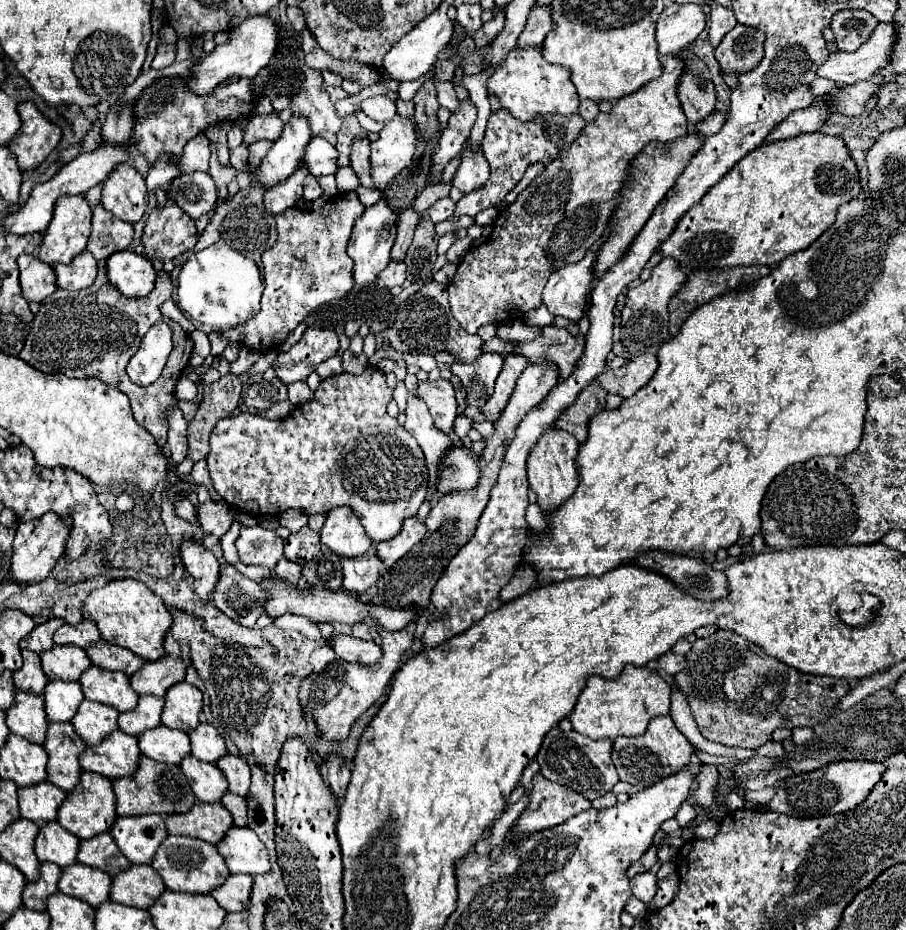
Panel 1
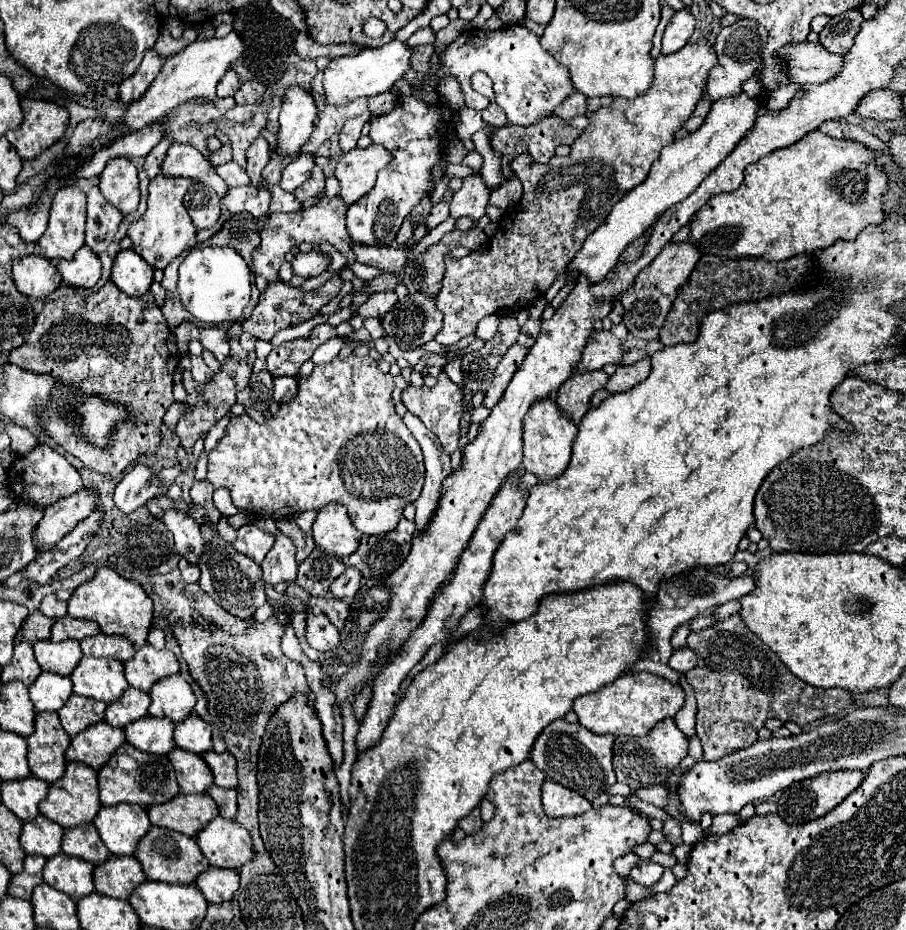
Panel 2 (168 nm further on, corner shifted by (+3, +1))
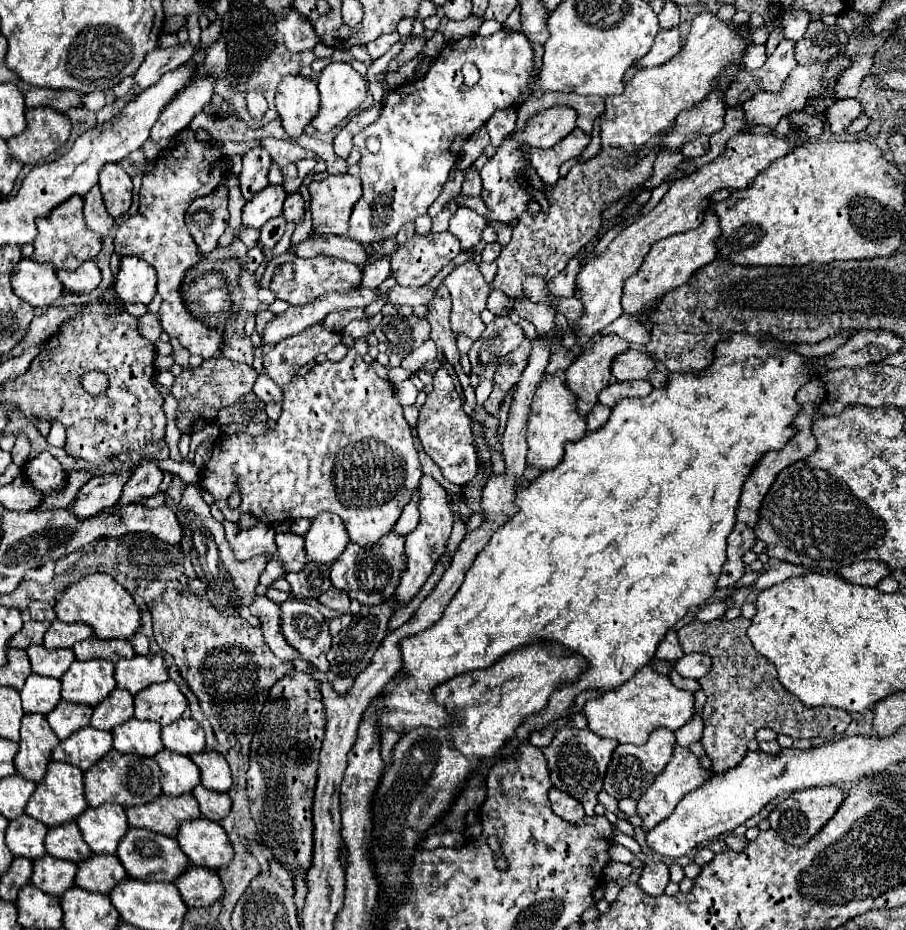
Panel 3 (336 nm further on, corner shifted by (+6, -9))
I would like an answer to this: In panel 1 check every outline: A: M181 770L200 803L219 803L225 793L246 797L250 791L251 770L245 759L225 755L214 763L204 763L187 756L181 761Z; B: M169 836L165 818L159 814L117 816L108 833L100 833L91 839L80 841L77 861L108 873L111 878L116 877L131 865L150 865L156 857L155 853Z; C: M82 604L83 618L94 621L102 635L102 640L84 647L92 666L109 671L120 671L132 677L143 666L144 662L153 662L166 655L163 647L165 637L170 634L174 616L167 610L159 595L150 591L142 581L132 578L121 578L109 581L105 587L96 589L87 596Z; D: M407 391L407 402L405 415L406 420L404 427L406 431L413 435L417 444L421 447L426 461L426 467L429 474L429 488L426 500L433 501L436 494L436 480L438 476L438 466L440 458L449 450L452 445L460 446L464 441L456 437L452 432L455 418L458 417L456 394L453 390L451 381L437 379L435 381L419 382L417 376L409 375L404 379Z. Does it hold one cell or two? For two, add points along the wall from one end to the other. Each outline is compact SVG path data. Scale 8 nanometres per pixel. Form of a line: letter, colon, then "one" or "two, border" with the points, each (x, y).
A: two, border (213, 764), (226, 778), (228, 791)
B: two, border (108, 831), (122, 854), (132, 864)
C: two, border (102, 640), (124, 646), (144, 661)
D: two, border (419, 382), (416, 389), (417, 395), (425, 403), (434, 425), (451, 439), (452, 444)

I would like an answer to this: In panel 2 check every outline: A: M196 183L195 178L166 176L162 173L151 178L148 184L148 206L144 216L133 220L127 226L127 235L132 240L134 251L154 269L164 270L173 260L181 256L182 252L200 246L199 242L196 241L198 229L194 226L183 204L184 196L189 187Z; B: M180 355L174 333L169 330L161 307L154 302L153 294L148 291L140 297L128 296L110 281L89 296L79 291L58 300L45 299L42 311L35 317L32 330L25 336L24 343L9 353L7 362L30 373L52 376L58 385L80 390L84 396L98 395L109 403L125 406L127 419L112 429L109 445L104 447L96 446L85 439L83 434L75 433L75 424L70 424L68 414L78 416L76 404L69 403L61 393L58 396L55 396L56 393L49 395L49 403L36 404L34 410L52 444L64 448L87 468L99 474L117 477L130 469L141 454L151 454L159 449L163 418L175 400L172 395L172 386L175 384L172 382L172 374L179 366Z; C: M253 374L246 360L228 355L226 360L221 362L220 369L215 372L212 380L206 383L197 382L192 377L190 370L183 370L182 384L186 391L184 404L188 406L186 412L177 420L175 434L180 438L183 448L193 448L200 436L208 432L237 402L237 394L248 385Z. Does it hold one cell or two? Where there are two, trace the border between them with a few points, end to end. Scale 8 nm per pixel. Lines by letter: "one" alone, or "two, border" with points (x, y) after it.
A: one
B: one
C: one

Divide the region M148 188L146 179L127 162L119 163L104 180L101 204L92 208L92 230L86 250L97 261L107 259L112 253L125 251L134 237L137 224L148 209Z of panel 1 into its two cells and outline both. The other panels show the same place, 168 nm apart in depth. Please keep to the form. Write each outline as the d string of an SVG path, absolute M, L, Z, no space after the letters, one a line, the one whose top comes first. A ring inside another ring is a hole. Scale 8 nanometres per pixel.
M127 162L119 163L104 180L101 204L113 217L134 226L148 209L146 179Z
M102 204L92 208L92 230L86 250L97 261L107 259L112 253L125 251L134 237L134 226L116 219Z

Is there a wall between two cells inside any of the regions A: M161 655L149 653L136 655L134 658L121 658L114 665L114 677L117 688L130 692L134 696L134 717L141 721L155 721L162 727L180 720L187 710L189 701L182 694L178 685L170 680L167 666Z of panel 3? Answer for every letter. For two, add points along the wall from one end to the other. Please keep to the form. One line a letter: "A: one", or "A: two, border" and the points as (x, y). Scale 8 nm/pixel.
A: two, border (169, 680), (151, 684), (134, 697)

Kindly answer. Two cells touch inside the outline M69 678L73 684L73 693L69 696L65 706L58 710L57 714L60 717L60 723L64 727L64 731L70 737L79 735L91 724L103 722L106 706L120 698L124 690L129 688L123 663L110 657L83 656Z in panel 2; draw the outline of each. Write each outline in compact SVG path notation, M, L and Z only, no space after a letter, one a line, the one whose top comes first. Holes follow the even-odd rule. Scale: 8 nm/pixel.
M83 656L69 678L73 694L101 700L106 705L120 698L129 688L123 663L110 657Z
M72 693L68 702L58 710L57 714L60 717L60 723L64 727L64 731L70 737L74 737L86 730L91 724L103 722L106 706L101 700L94 700Z

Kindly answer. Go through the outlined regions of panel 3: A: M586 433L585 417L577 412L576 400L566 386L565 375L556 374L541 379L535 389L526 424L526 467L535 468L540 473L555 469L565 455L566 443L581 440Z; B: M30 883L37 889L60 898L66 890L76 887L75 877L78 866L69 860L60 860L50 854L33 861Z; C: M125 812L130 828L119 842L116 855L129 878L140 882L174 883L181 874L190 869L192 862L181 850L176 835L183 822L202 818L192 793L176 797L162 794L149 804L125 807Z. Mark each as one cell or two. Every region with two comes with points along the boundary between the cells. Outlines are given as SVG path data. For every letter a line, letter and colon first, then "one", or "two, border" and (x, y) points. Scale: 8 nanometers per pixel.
A: one
B: one
C: two, border (130, 827), (142, 827), (175, 837)

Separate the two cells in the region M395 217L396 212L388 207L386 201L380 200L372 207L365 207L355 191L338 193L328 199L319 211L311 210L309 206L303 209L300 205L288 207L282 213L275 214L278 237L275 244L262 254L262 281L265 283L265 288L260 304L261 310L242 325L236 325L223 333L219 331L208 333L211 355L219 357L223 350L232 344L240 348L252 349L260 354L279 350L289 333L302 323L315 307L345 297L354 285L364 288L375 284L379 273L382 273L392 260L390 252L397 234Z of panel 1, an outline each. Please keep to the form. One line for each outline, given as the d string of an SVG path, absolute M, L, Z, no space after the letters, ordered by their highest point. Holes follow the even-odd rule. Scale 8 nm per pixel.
M355 191L338 193L330 198L322 207L316 211L309 206L288 207L282 213L275 214L274 220L277 228L277 240L275 244L262 254L262 278L265 283L261 299L261 310L252 319L242 325L236 325L220 333L213 331L208 333L210 341L210 353L215 357L222 355L223 350L229 345L235 344L240 348L252 349L260 354L265 354L278 348L286 340L289 333L303 322L303 319L319 305L331 303L335 299L345 297L354 286L352 276L352 260L347 256L348 238L352 233L353 224L359 220L365 211L365 205L359 201L359 195Z
M380 200L372 207L366 207L361 218L353 224L352 233L348 238L347 256L353 262L352 276L355 286L364 288L375 284L379 273L382 273L392 260L390 252L397 234L395 217L396 212L388 207L386 201Z

